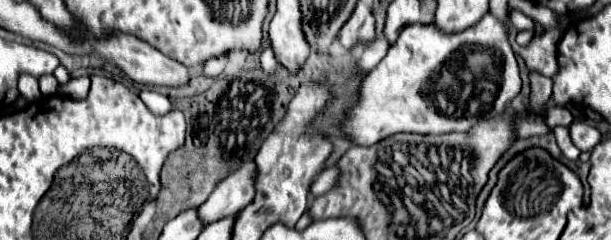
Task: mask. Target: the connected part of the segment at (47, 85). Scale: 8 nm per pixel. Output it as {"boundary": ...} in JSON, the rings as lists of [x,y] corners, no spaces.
{"boundary":[[[46,75],[40,79],[40,91],[42,95],[54,95],[58,91],[58,81],[54,75]]]}

